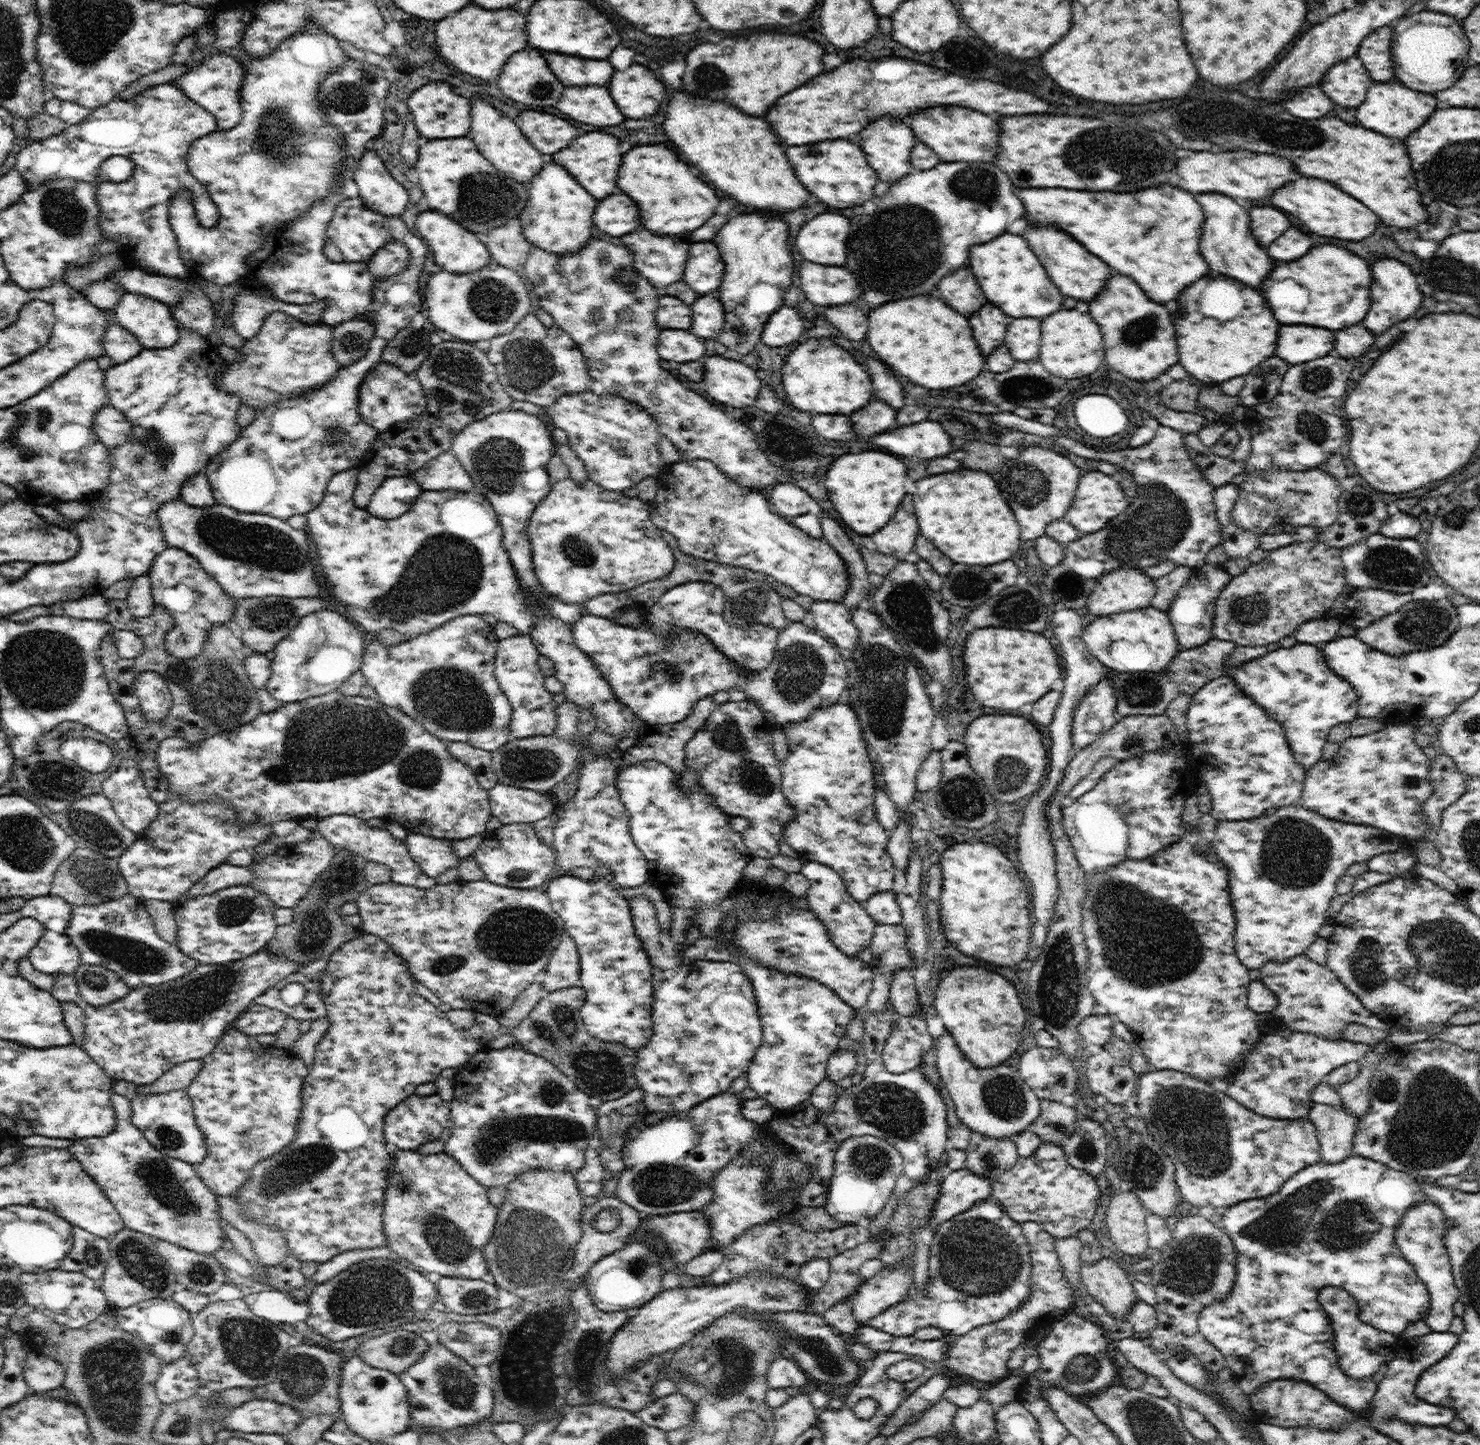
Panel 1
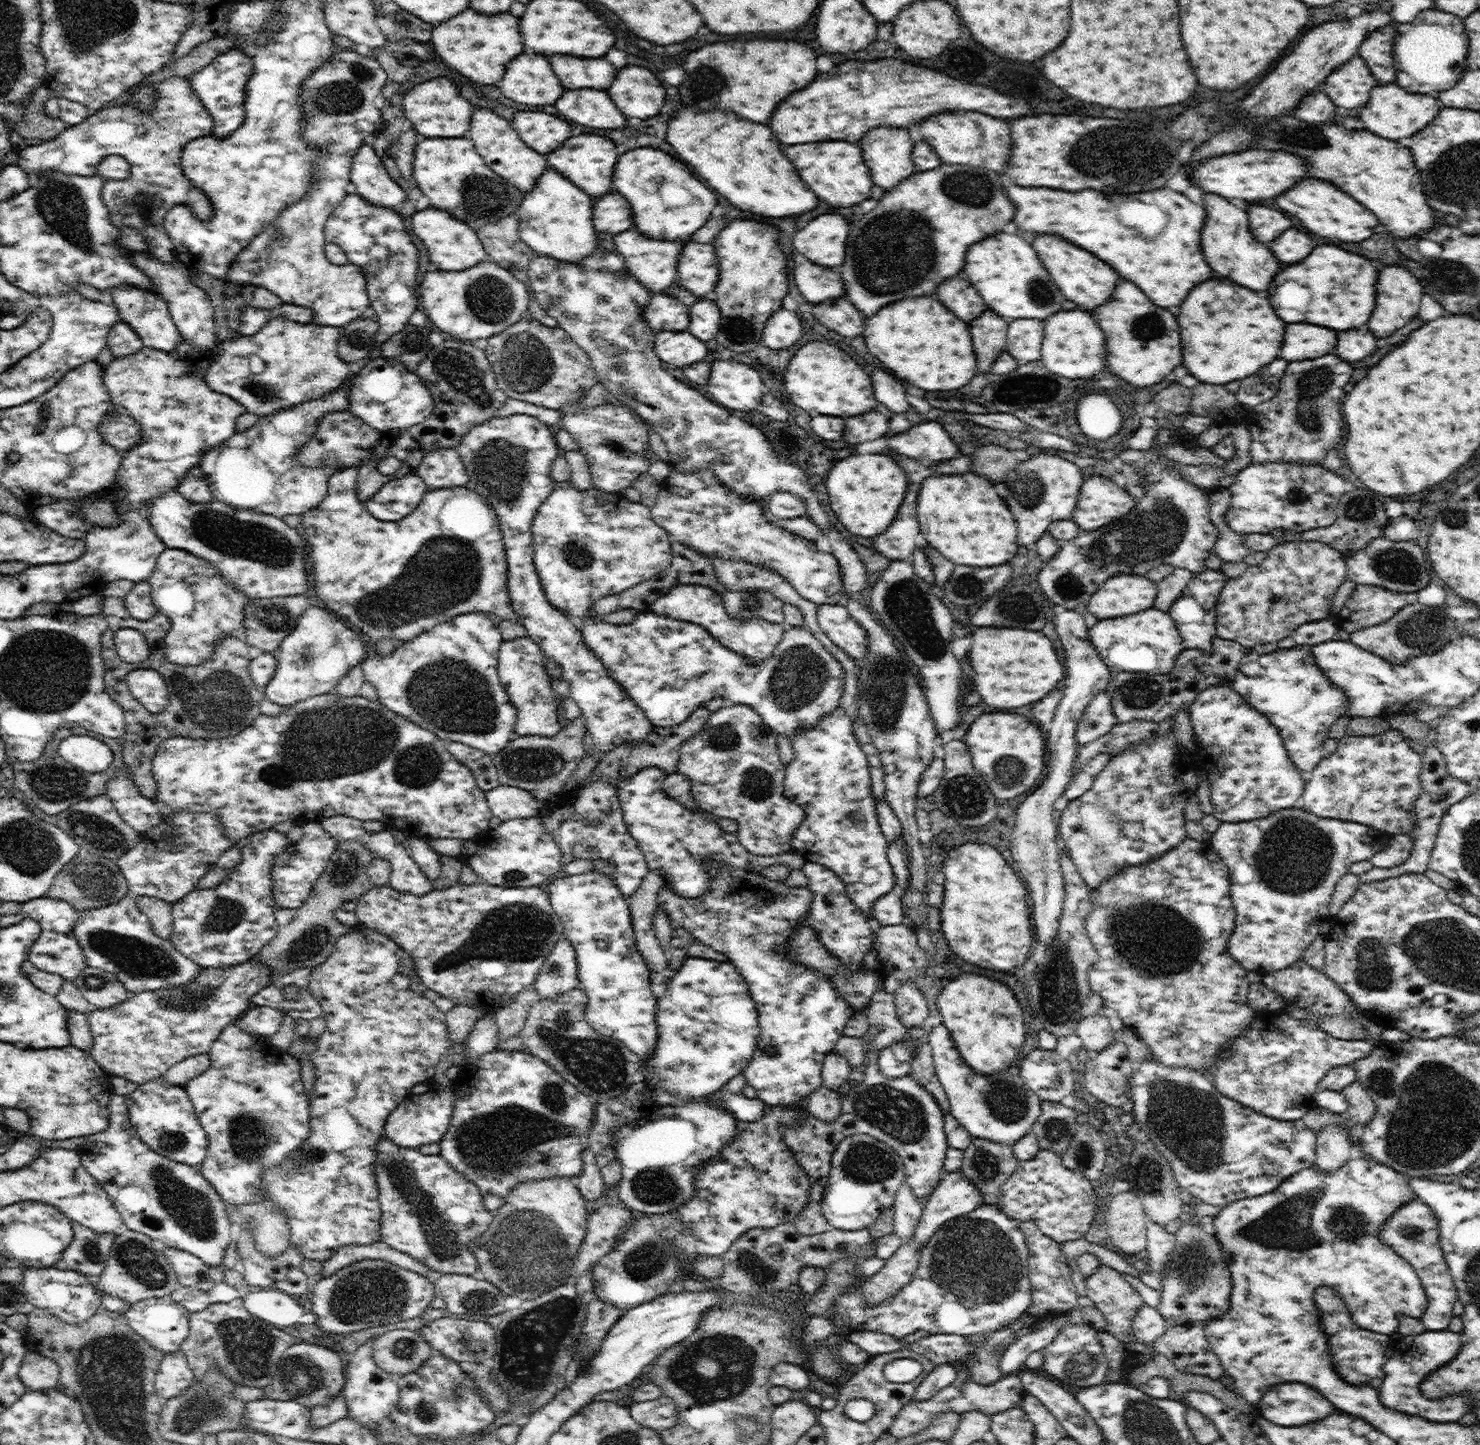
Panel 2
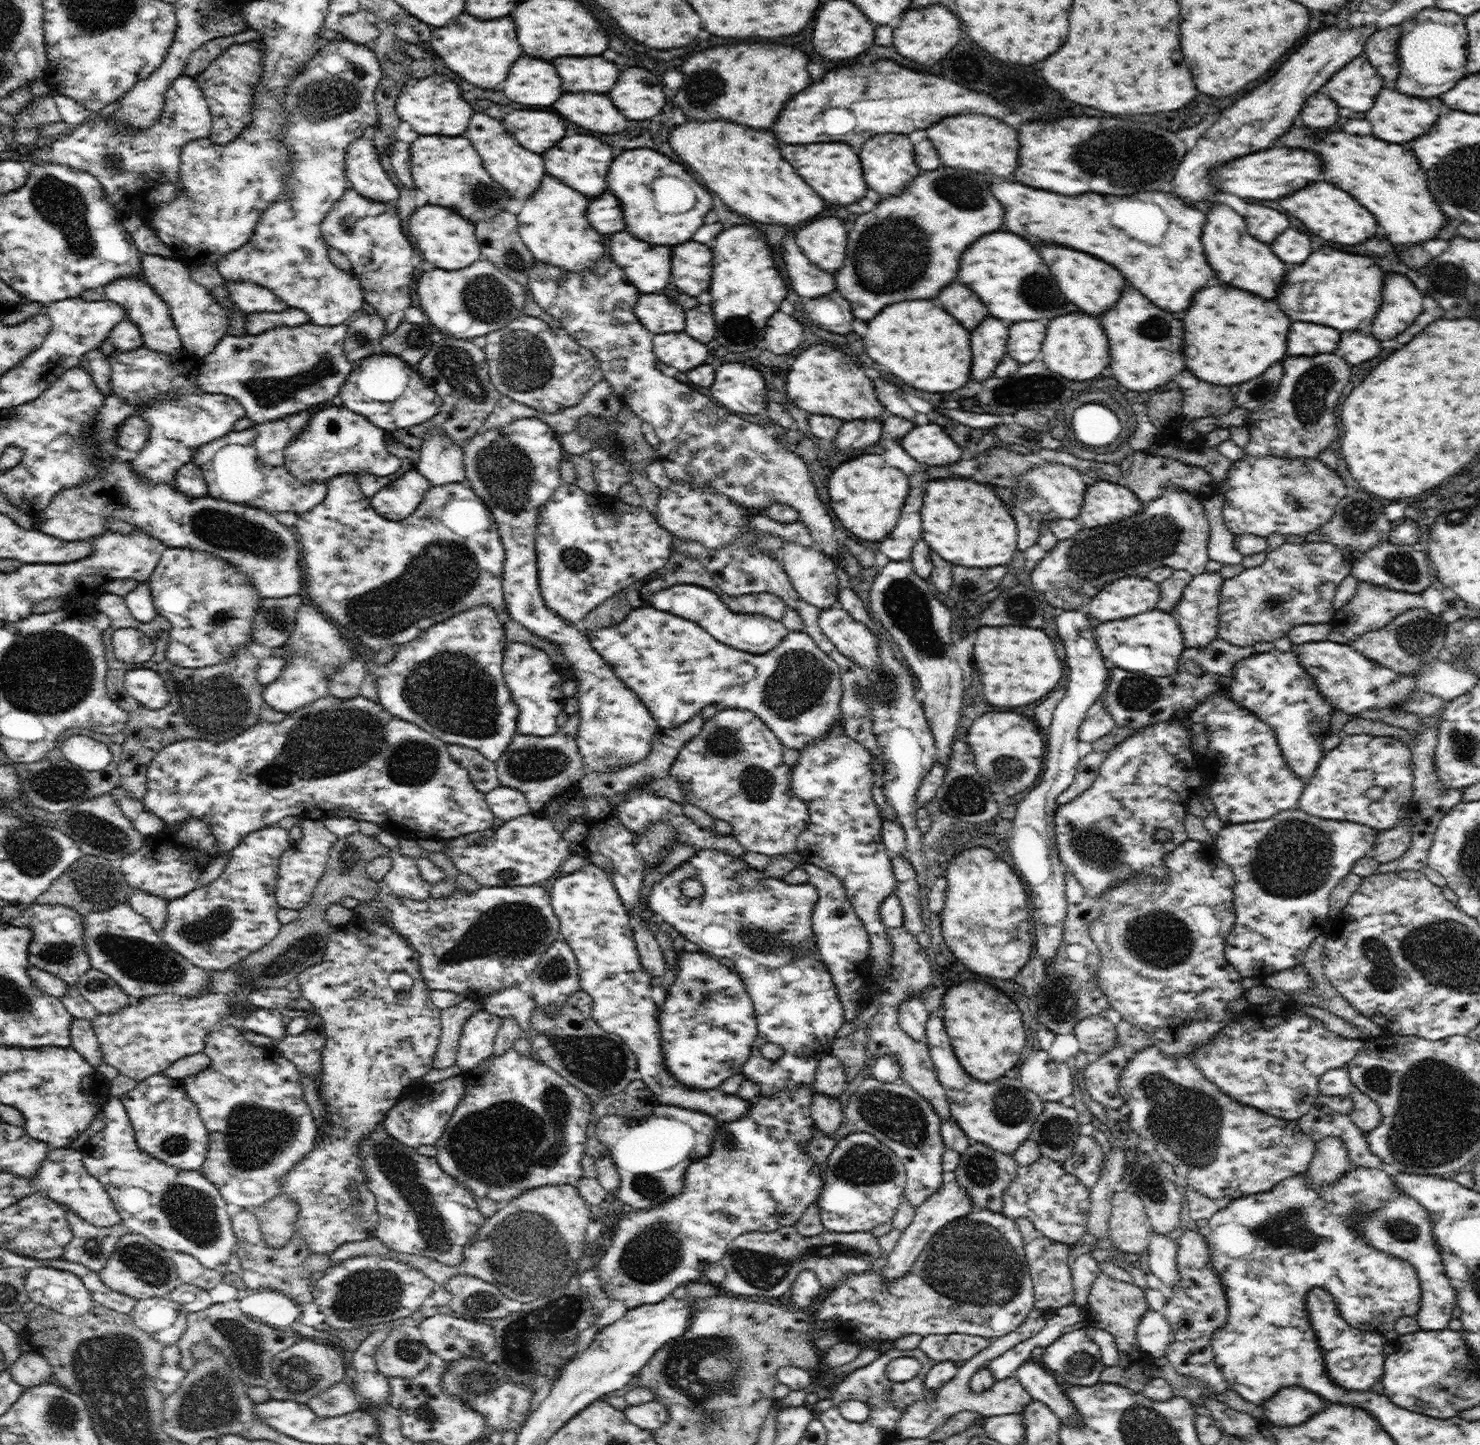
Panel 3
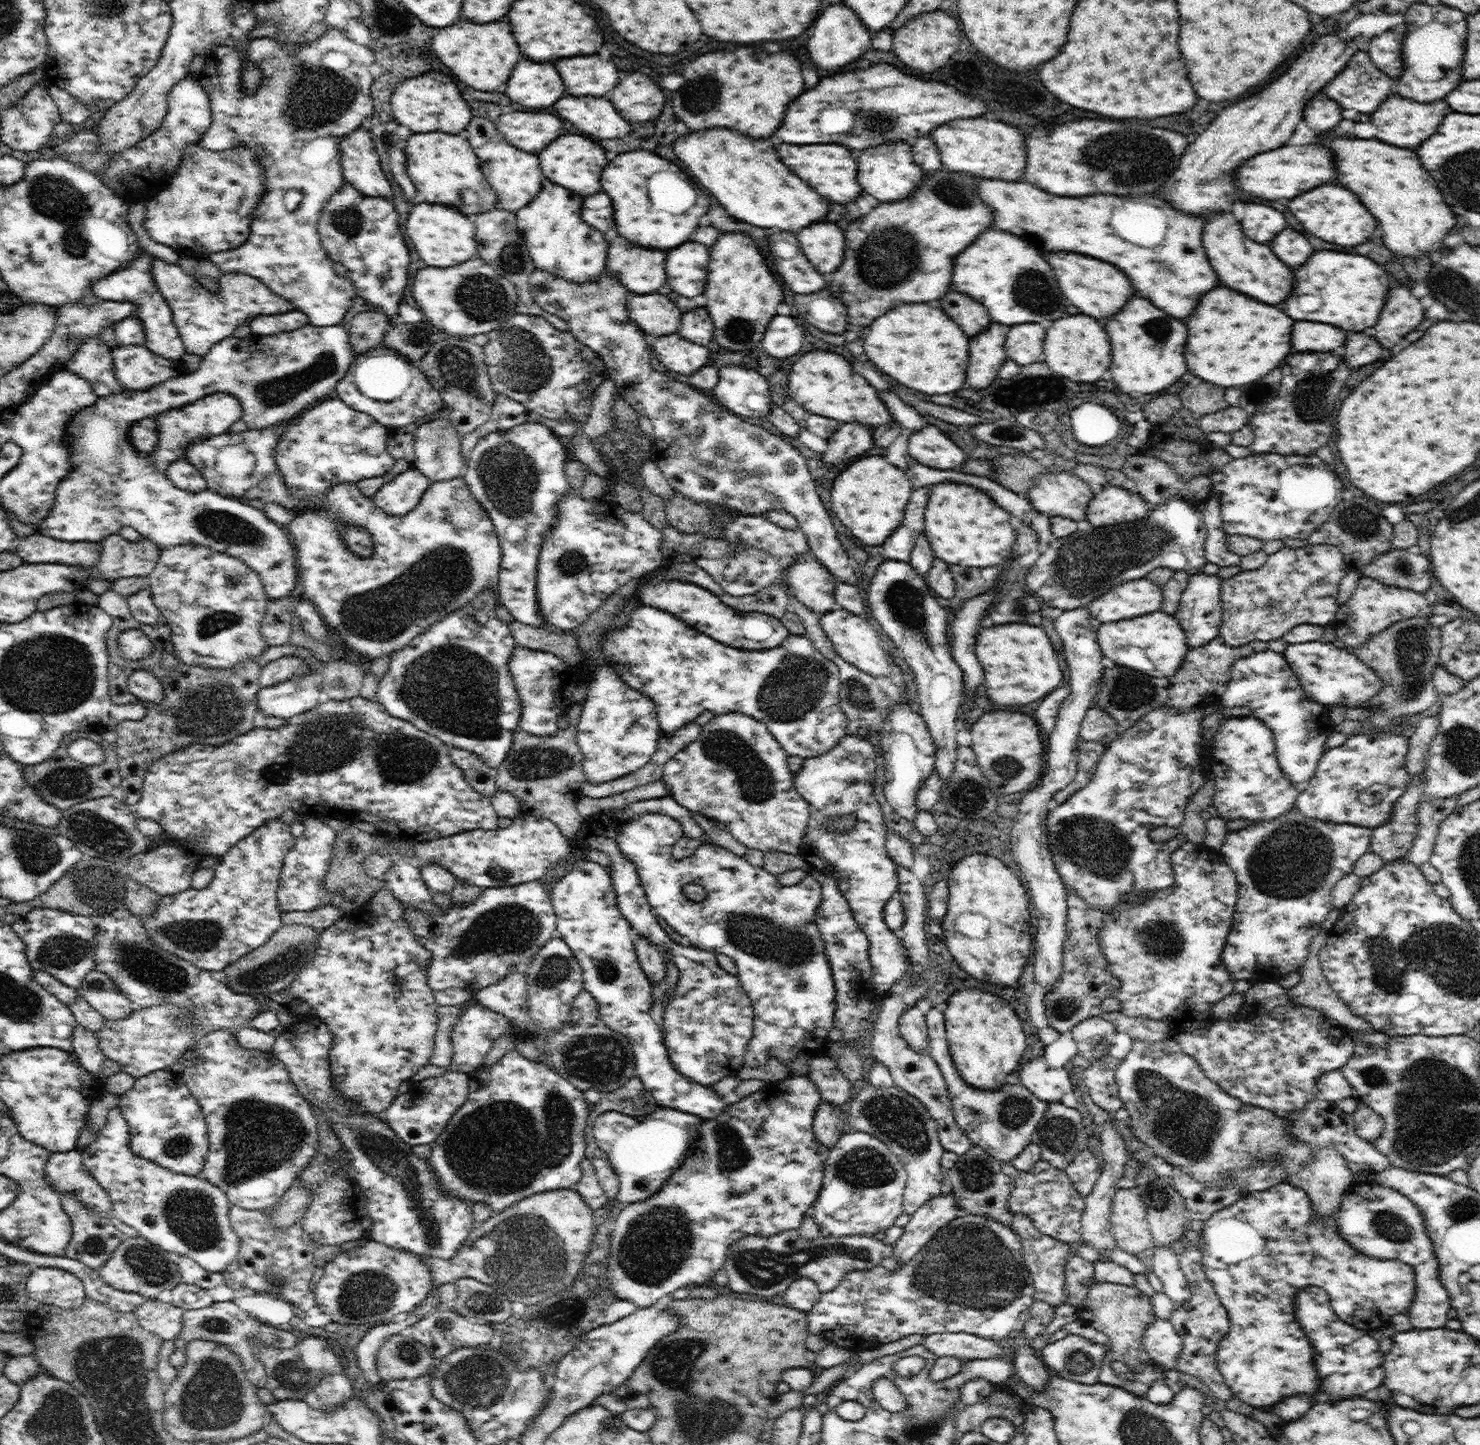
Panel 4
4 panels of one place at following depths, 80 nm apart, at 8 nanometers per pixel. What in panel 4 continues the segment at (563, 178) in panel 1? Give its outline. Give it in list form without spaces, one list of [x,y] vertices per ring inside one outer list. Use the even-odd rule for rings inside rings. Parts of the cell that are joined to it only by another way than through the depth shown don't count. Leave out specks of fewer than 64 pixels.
[[[546,178],[532,202],[516,212],[518,230],[528,247],[535,268],[548,271],[577,285],[584,285],[588,281],[596,282],[597,278],[604,274],[609,244],[596,228],[588,226],[582,220],[580,214],[582,196],[562,186],[556,186]]]

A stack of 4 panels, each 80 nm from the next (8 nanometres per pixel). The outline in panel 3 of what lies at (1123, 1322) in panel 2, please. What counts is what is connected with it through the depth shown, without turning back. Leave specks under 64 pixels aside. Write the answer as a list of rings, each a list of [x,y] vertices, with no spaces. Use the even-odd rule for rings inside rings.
[[[1101,1272],[1090,1285],[1087,1306],[1088,1308],[1090,1307],[1094,1316],[1098,1316],[1098,1322],[1095,1326],[1102,1330],[1107,1330],[1114,1336],[1120,1354],[1118,1366],[1104,1368],[1099,1380],[1104,1383],[1112,1383],[1128,1388],[1128,1390],[1132,1390],[1132,1392],[1137,1394],[1142,1393],[1144,1386],[1154,1377],[1154,1375],[1150,1374],[1150,1366],[1148,1366],[1152,1364],[1153,1360],[1141,1349],[1137,1343],[1136,1336],[1136,1327],[1144,1313],[1149,1309],[1148,1302],[1144,1297],[1144,1289],[1134,1283],[1110,1278],[1108,1274]]]

